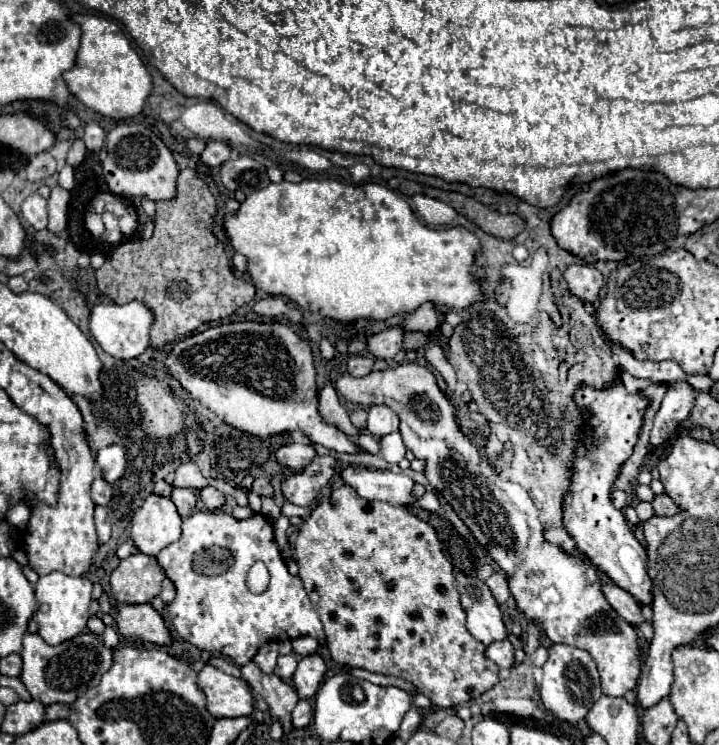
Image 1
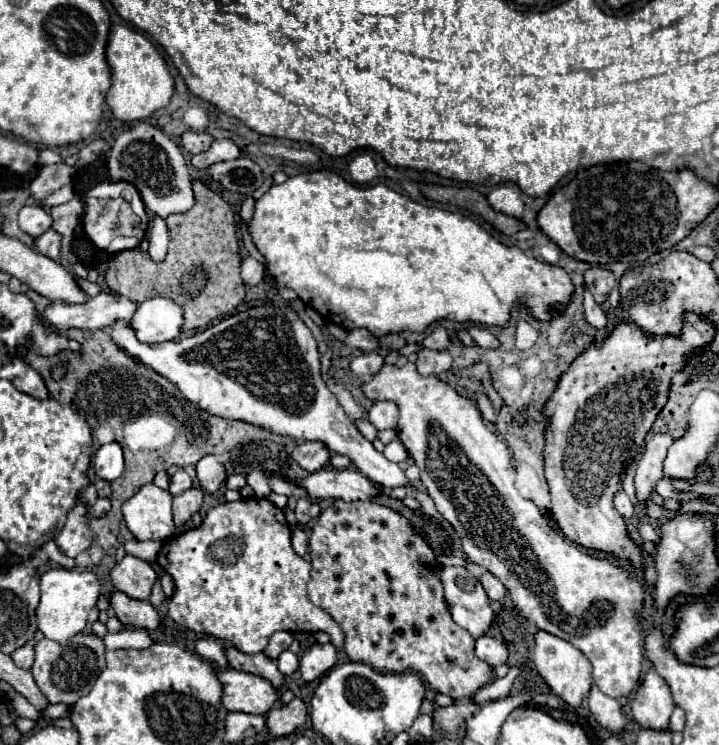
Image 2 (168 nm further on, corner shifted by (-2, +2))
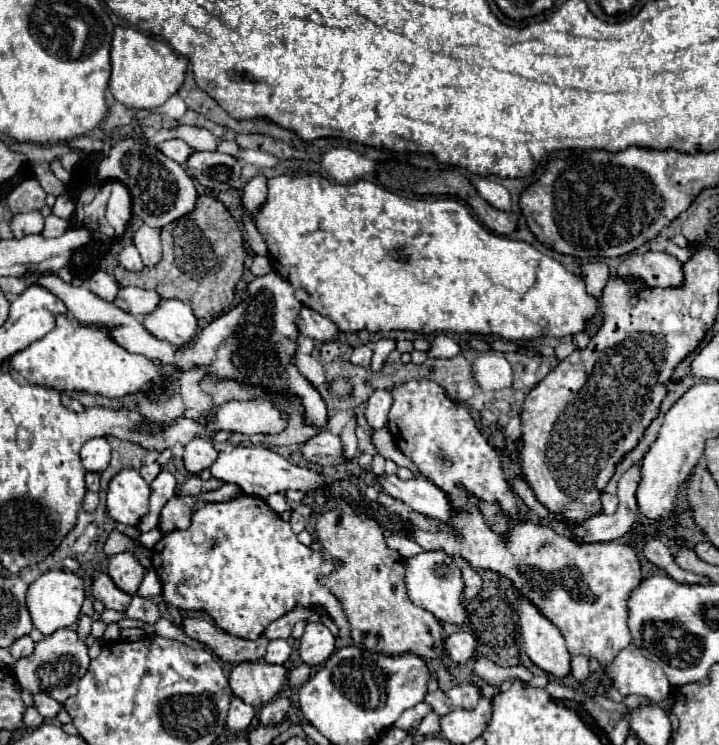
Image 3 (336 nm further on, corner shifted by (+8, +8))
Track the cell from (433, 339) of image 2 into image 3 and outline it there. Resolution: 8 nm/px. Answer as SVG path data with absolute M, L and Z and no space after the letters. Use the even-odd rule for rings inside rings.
M439 334L431 342L431 350L429 350L431 358L455 358L459 354L461 354L459 344L455 344L453 338L449 338L447 334Z

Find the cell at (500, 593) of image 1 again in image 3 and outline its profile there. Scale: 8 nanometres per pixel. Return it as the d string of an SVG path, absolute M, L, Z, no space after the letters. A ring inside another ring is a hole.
M463 564L463 566L461 566L461 572L463 572L463 582L465 582L463 594L465 594L467 600L471 600L471 598L475 598L475 596L481 592L483 580L481 580L481 576L479 576L469 564Z

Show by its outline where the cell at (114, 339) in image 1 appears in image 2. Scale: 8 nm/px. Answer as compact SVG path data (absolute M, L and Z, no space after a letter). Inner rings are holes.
M155 296L155 300L145 300L137 304L133 318L127 322L139 342L167 342L181 334L183 314L173 300Z

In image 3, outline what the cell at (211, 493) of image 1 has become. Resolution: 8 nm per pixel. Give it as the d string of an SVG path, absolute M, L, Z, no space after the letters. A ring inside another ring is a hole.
M195 438L185 446L183 462L191 474L199 474L201 470L209 468L215 460L217 460L217 450L207 438Z

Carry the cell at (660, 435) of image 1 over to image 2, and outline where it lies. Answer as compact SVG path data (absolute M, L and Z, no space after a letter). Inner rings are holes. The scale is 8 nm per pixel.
M657 432L647 438L645 452L637 464L637 474L635 474L637 500L649 500L653 486L663 478L663 460L673 440L675 436L669 432Z

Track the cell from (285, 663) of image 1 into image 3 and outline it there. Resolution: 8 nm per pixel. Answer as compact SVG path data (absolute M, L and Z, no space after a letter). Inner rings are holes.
M271 640L269 646L267 646L265 662L283 664L289 656L291 656L291 646L287 644L287 640Z

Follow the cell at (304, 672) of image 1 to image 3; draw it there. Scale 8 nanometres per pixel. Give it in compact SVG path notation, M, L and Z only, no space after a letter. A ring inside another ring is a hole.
M309 622L305 628L305 634L301 636L299 654L301 660L317 666L325 662L335 650L335 636L329 632L329 628L321 622Z

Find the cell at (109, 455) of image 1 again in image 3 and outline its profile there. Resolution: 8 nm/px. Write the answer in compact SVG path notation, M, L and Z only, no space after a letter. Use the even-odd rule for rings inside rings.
M91 438L83 448L81 448L81 462L83 468L89 472L101 472L107 468L111 458L111 448L105 438Z

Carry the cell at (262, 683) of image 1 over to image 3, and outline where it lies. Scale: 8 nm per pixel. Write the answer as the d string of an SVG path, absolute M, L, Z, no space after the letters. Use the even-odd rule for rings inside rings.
M183 618L181 628L189 638L203 642L223 662L231 662L231 664L237 664L237 660L247 660L247 662L261 660L265 656L265 648L269 642L265 636L259 636L253 642L231 636L231 634L223 632L221 628L209 624L201 618Z

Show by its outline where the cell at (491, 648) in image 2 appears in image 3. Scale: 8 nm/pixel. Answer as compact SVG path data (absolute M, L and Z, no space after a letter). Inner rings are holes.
M457 632L451 634L445 642L443 642L443 652L445 658L457 662L457 664L465 664L473 652L475 652L475 638L467 632Z

